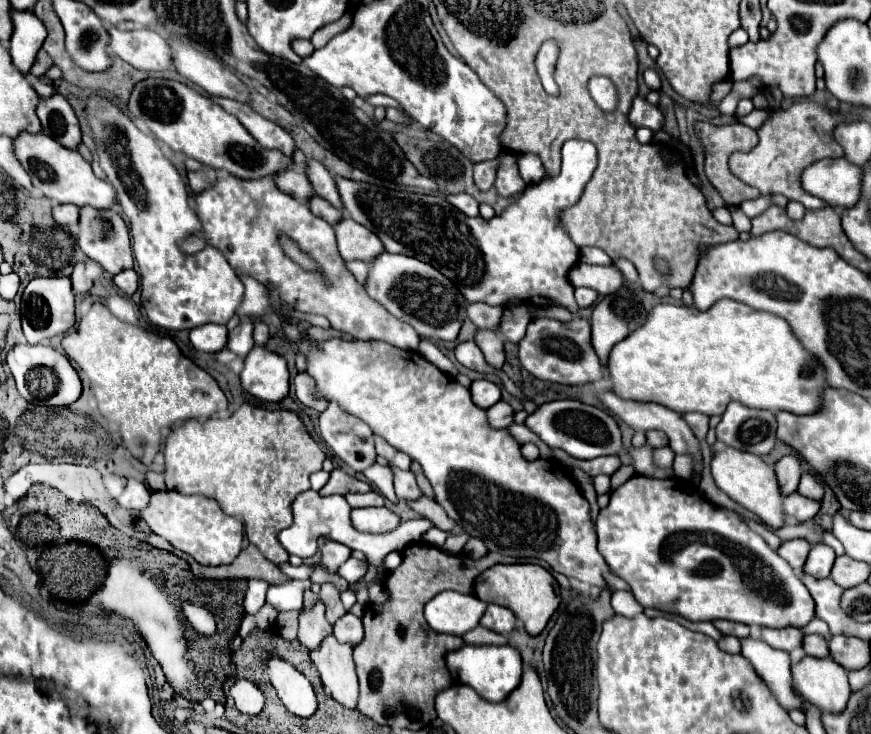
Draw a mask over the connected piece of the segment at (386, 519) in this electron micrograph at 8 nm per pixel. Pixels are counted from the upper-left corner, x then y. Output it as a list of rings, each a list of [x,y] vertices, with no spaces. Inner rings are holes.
[[[356,508],[352,510],[352,524],[360,532],[386,534],[400,524],[400,518],[388,508]]]

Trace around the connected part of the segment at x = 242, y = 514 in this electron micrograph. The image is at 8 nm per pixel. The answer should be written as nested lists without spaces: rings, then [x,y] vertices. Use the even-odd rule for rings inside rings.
[[[242,404],[224,422],[220,418],[208,418],[204,422],[188,420],[176,426],[164,444],[166,456],[166,486],[180,494],[202,494],[214,498],[224,512],[244,522],[246,536],[258,550],[276,566],[288,562],[288,552],[278,542],[278,532],[292,524],[292,502],[294,498],[310,488],[308,476],[322,468],[326,454],[306,432],[302,420],[290,410],[266,410],[252,404]]]

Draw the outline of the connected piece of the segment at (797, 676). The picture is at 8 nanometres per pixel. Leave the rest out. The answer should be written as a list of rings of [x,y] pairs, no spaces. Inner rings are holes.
[[[804,656],[800,662],[792,664],[796,690],[824,712],[844,710],[852,692],[846,674],[848,672],[830,658]]]

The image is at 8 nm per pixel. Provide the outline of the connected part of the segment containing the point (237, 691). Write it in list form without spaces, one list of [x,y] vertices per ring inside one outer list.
[[[238,678],[232,688],[230,688],[230,696],[234,698],[236,702],[236,708],[244,714],[260,714],[262,708],[264,708],[264,694],[262,690],[250,682],[250,680],[244,680],[244,678]]]

